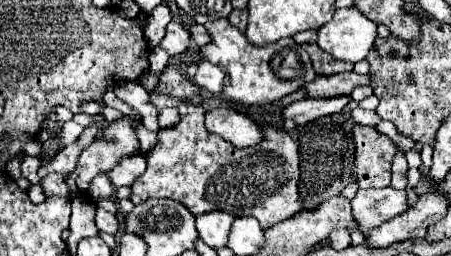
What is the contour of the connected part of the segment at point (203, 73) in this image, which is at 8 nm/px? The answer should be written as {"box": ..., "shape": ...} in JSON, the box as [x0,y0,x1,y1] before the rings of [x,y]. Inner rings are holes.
{"box":[193,60,225,96],"shape":[[[203,60],[203,62],[199,62],[199,70],[197,70],[193,82],[203,92],[209,92],[209,94],[217,96],[223,90],[223,78],[225,78],[225,74],[221,72],[221,68],[217,68],[217,66],[209,64],[207,60]]]}

